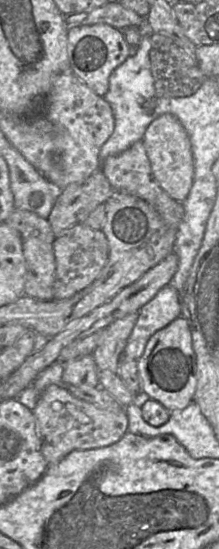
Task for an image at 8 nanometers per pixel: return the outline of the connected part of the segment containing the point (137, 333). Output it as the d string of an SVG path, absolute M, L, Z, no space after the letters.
M166 285L136 314L137 318L123 351L123 356L137 360L143 353L147 341L160 329L181 315L178 292Z

